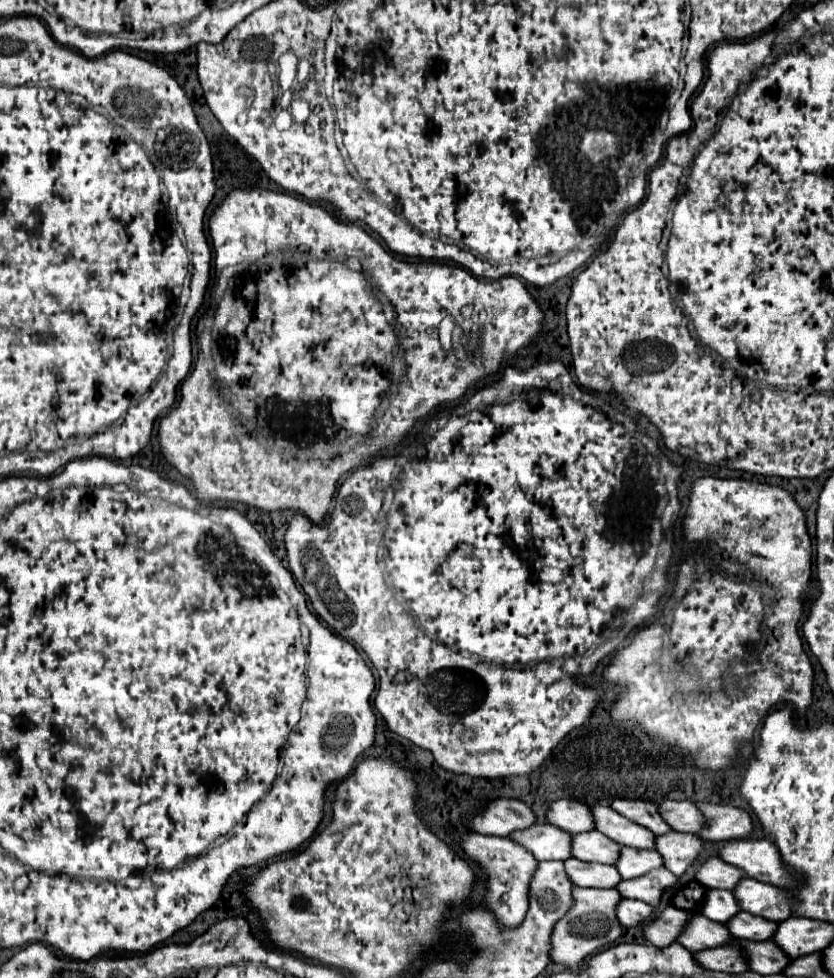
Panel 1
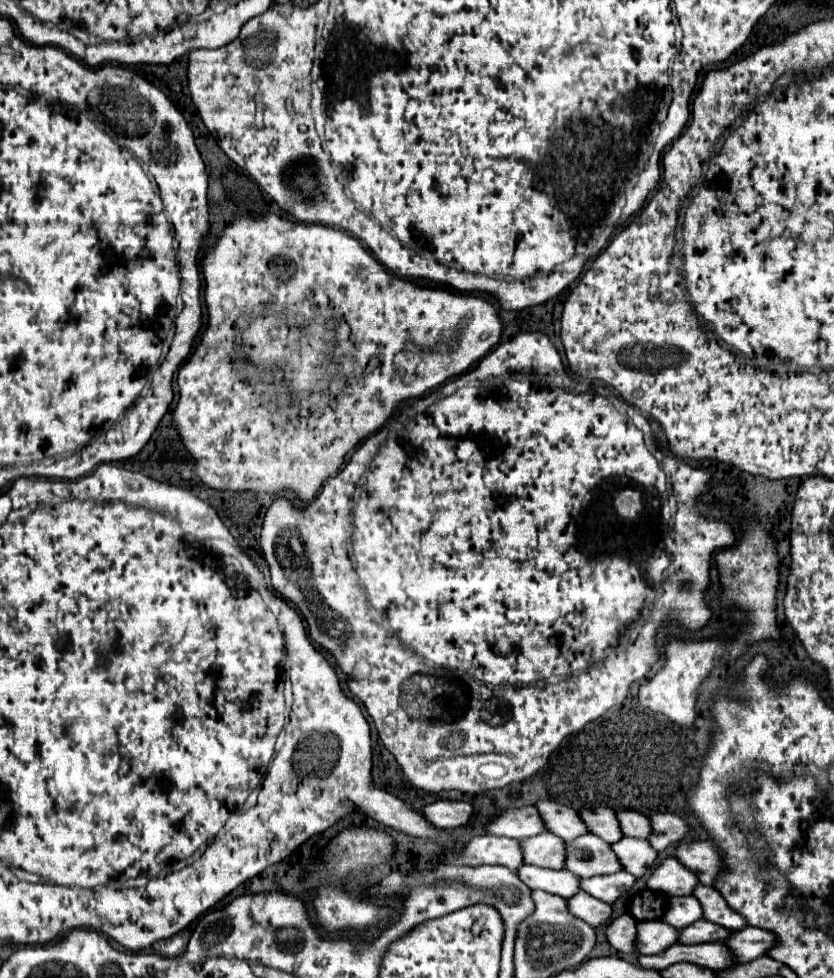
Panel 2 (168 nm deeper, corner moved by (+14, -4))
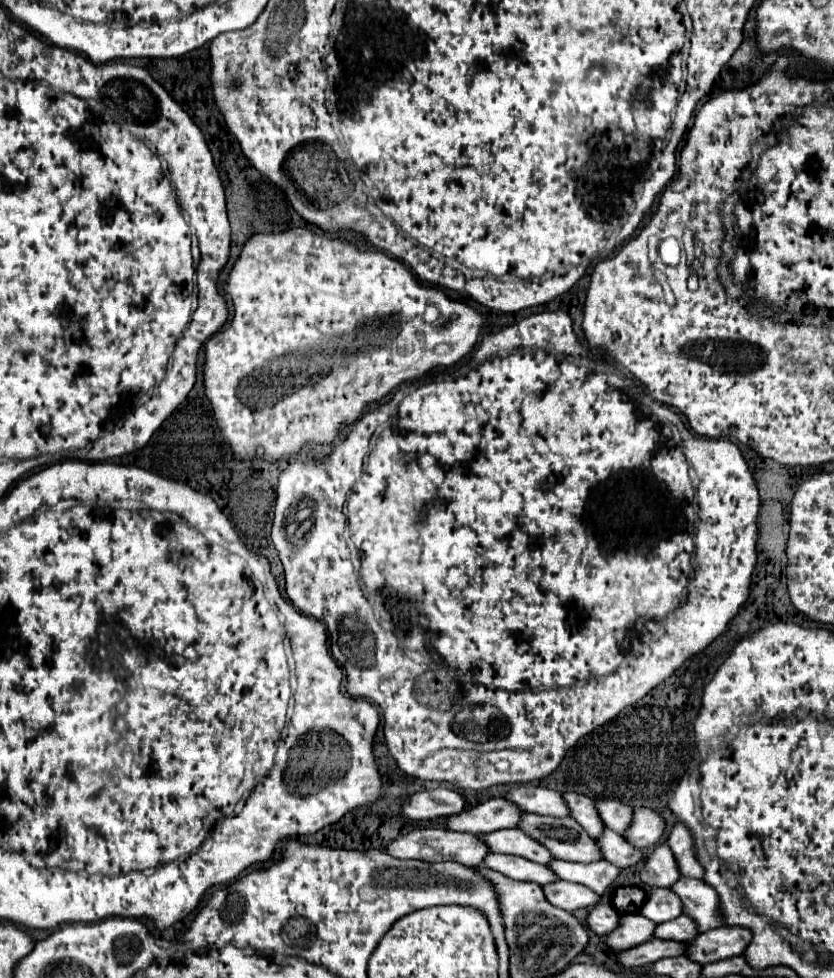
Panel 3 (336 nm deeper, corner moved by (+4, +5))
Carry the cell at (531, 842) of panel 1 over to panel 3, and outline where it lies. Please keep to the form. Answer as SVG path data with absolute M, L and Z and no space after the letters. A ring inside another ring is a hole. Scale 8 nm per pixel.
M412 830L408 834L400 834L396 840L388 842L384 846L384 852L388 852L394 858L402 860L422 860L422 862L460 862L464 866L480 866L484 856L488 854L486 844L480 842L474 834L464 832L450 832L450 830Z

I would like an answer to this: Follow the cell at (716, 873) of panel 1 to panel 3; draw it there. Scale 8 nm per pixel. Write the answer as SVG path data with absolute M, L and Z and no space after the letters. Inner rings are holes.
M658 844L654 852L646 858L640 878L644 884L656 888L670 888L680 878L674 854L666 844Z

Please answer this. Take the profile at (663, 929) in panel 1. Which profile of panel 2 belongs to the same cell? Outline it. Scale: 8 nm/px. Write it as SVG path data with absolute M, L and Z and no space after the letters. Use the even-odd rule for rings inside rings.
M628 913L614 917L610 921L610 925L606 927L608 943L622 953L640 955L640 953L636 953L636 925L638 925L638 921L632 919L632 915L628 915Z

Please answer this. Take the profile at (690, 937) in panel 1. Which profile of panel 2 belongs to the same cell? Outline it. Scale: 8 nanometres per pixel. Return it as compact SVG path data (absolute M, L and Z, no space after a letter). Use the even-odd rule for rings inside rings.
M644 921L638 925L638 951L642 955L658 955L678 943L680 929L668 927L664 921Z

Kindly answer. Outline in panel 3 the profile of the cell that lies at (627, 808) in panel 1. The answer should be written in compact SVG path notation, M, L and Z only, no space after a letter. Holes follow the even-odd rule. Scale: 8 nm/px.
M562 792L562 798L566 798L566 806L570 810L570 816L586 830L586 834L590 834L592 838L602 834L604 824L600 820L598 812L594 810L592 798L576 794L576 792Z

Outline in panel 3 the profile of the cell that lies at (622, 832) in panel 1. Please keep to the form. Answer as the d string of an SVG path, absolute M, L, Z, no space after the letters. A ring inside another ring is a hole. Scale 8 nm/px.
M532 784L516 786L510 792L506 792L502 798L518 806L522 812L534 812L534 814L554 816L554 818L570 816L562 794L556 790L542 788L542 786L532 786Z

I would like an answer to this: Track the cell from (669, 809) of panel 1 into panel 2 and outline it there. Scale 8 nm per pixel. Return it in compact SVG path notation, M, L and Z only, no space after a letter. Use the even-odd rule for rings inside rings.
M618 809L618 819L620 819L624 835L628 835L628 837L648 839L648 835L652 835L652 823L650 823L648 815L642 815L642 813L630 811L630 809Z

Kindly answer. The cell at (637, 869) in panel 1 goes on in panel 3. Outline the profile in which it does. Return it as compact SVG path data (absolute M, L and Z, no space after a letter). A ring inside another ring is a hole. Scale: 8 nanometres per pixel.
M522 814L518 830L546 846L550 854L566 862L596 862L602 854L582 826L572 818L552 818L540 814Z

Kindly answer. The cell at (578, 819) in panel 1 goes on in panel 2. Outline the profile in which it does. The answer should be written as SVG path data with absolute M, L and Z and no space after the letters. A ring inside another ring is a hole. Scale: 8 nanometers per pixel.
M534 805L522 809L508 809L496 817L488 827L492 835L504 835L512 839L530 839L532 835L544 833L544 823L540 823L540 813Z

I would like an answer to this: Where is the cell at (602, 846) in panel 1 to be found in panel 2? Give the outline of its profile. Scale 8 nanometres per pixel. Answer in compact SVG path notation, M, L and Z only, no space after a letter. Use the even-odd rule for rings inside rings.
M542 833L522 841L524 863L532 863L538 867L562 869L564 867L564 839L556 839L552 833Z

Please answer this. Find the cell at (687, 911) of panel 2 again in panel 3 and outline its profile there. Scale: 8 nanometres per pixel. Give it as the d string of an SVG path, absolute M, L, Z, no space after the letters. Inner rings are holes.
M652 890L638 914L650 918L654 924L662 924L678 918L682 914L682 904L672 890Z

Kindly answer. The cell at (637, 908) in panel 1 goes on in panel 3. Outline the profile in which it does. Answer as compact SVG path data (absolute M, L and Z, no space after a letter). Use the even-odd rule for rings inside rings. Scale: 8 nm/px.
M564 880L550 882L542 886L542 890L552 906L558 906L566 912L574 912L578 908L592 908L594 904L598 904L598 894L574 882L564 882Z

